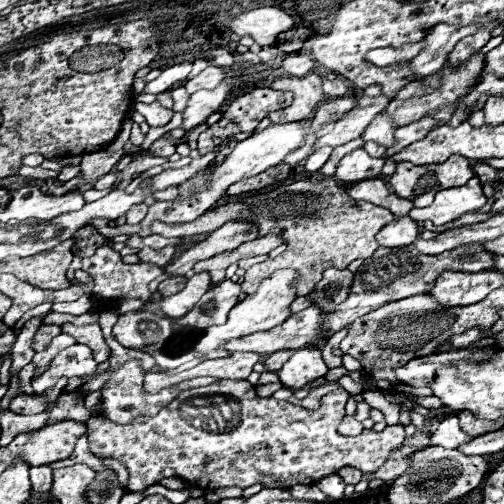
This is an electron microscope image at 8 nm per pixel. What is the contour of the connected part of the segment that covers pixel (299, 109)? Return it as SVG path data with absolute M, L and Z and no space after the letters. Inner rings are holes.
M314 72L304 78L294 76L282 76L276 78L270 88L274 90L290 90L294 94L294 100L288 108L282 108L282 112L272 112L268 118L270 122L292 122L292 120L304 120L312 114L312 110L324 100L322 94L322 78Z

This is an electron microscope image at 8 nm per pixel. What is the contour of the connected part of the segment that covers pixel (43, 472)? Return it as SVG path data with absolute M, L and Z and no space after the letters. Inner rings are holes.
M36 466L30 470L30 480L32 480L32 490L36 492L46 492L52 488L52 468L50 466Z

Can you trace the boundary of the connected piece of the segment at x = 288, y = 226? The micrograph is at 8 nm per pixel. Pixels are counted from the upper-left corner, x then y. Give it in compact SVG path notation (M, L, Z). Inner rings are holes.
M312 176L300 182L276 186L274 190L268 192L256 192L256 194L232 198L230 202L202 214L194 222L186 222L186 224L154 222L150 230L166 238L204 236L218 230L228 220L250 220L252 224L258 224L260 236L274 234L286 244L286 250L276 258L270 258L246 270L242 292L252 294L258 290L260 280L264 280L266 276L272 276L280 268L294 268L298 272L298 280L294 280L296 296L306 296L308 292L312 292L314 284L322 278L324 270L328 268L344 270L352 260L370 258L370 254L374 252L374 236L384 228L384 224L396 218L386 208L374 206L370 202L352 200L346 188L338 180Z

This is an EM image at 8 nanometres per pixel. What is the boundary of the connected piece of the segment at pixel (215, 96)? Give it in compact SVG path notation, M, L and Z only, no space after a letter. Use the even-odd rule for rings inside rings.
M222 80L214 90L198 90L198 92L194 92L190 96L190 100L188 100L186 110L184 110L182 128L184 130L192 130L194 126L206 122L206 118L210 114L220 110L220 106L228 98L230 90L232 90L230 80Z

